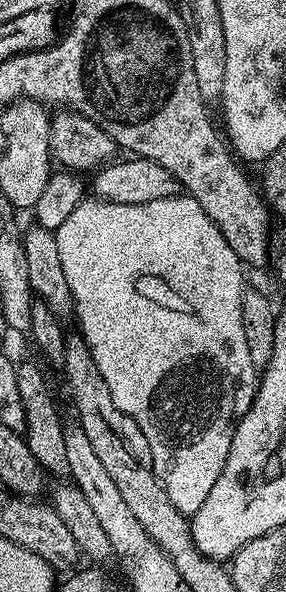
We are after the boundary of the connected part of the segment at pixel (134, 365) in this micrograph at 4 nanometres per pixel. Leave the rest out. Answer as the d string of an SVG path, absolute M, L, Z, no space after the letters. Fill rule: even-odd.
M177 193L165 199L162 203L143 203L142 205L122 205L121 203L113 203L107 199L99 197L85 198L76 204L74 213L70 213L70 217L66 217L66 221L62 221L62 225L55 231L56 244L58 245L58 258L62 261L62 273L66 273L66 285L70 285L70 293L72 294L72 306L74 308L74 319L80 322L79 330L82 332L86 345L91 347L92 356L98 365L98 373L102 373L102 377L106 380L106 386L110 388L110 397L114 397L114 405L117 412L132 418L136 422L136 427L142 434L148 435L148 447L152 451L168 451L168 480L166 486L168 488L168 496L178 510L191 513L197 511L202 505L202 501L206 501L206 493L210 493L210 489L214 489L214 481L218 481L218 473L222 473L222 465L226 465L226 457L230 453L230 441L236 432L236 422L242 418L247 409L245 407L224 407L224 359L208 359L208 343L244 343L244 330L242 329L242 297L246 290L246 282L244 283L245 268L240 262L240 258L234 253L234 249L230 249L230 245L226 245L226 237L222 237L220 230L214 225L214 221L210 221L210 217L202 209L202 205L198 205L198 201L194 201L187 194ZM138 395L152 395L152 407L132 407Z

